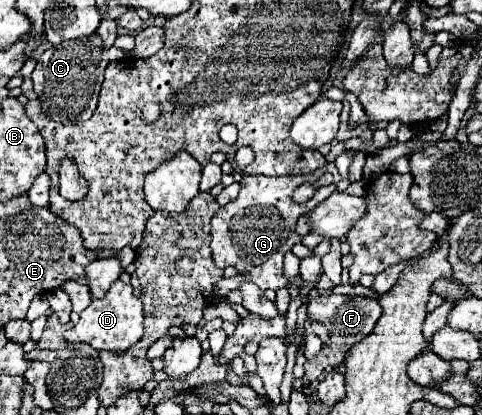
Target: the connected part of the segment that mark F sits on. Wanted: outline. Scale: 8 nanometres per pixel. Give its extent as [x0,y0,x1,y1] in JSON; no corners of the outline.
[305,294,381,382]

